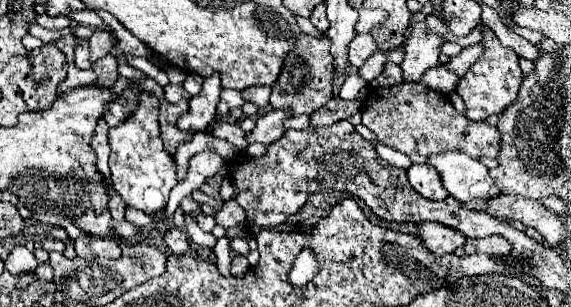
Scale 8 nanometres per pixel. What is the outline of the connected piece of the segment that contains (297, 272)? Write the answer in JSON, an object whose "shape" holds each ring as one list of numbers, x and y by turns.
{"shape":[[305,249,297,255,297,259,293,263,293,269,289,273,289,281,295,287,303,287,315,273,317,273,317,261,313,257,313,251]]}

